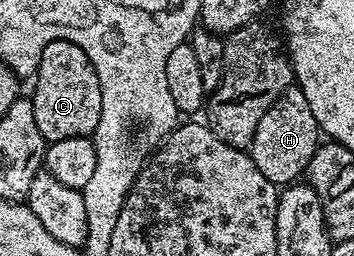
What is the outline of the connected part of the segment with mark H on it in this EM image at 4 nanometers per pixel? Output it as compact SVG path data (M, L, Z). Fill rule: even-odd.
M293 84L284 94L277 96L277 100L269 108L269 112L265 112L265 116L261 116L261 124L257 124L257 132L251 141L249 153L253 164L257 164L257 168L261 168L261 176L265 176L265 180L269 180L277 188L282 188L294 183L306 171L309 160L320 144L321 131L313 116L313 108L309 108L309 100L305 100L305 92L301 92L298 85Z

